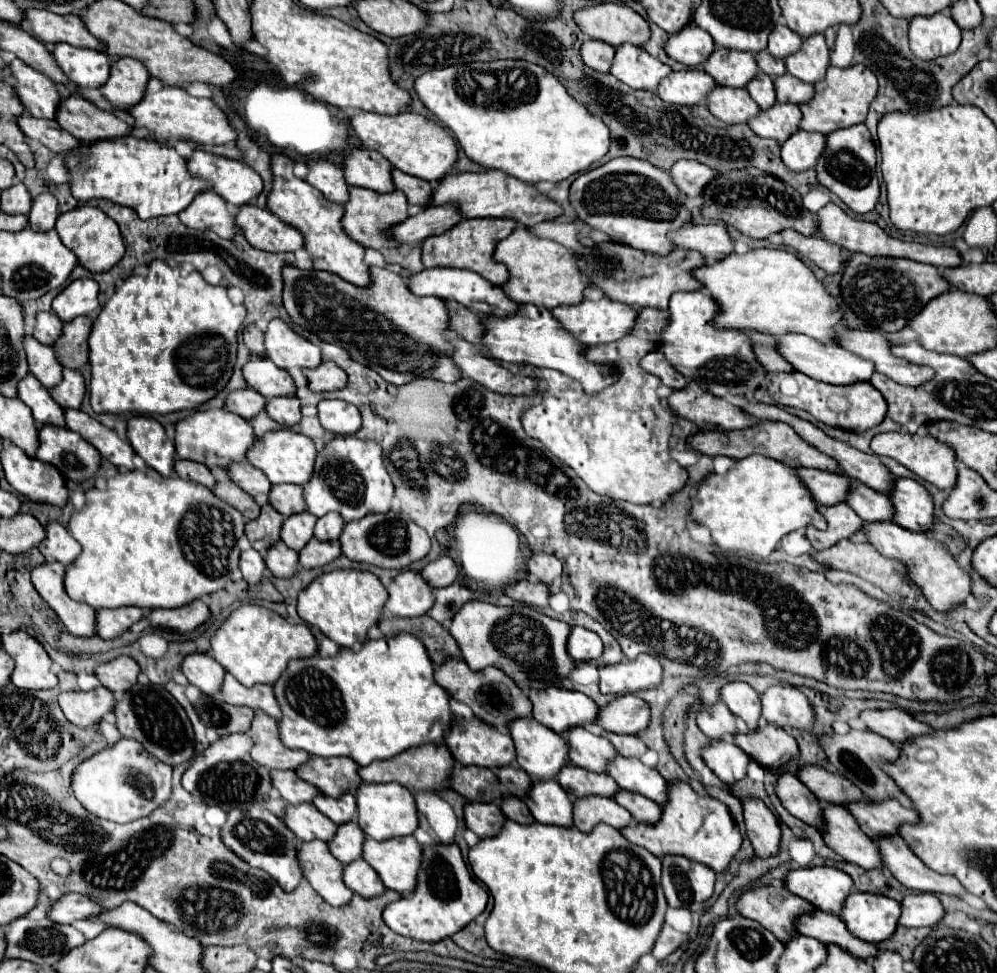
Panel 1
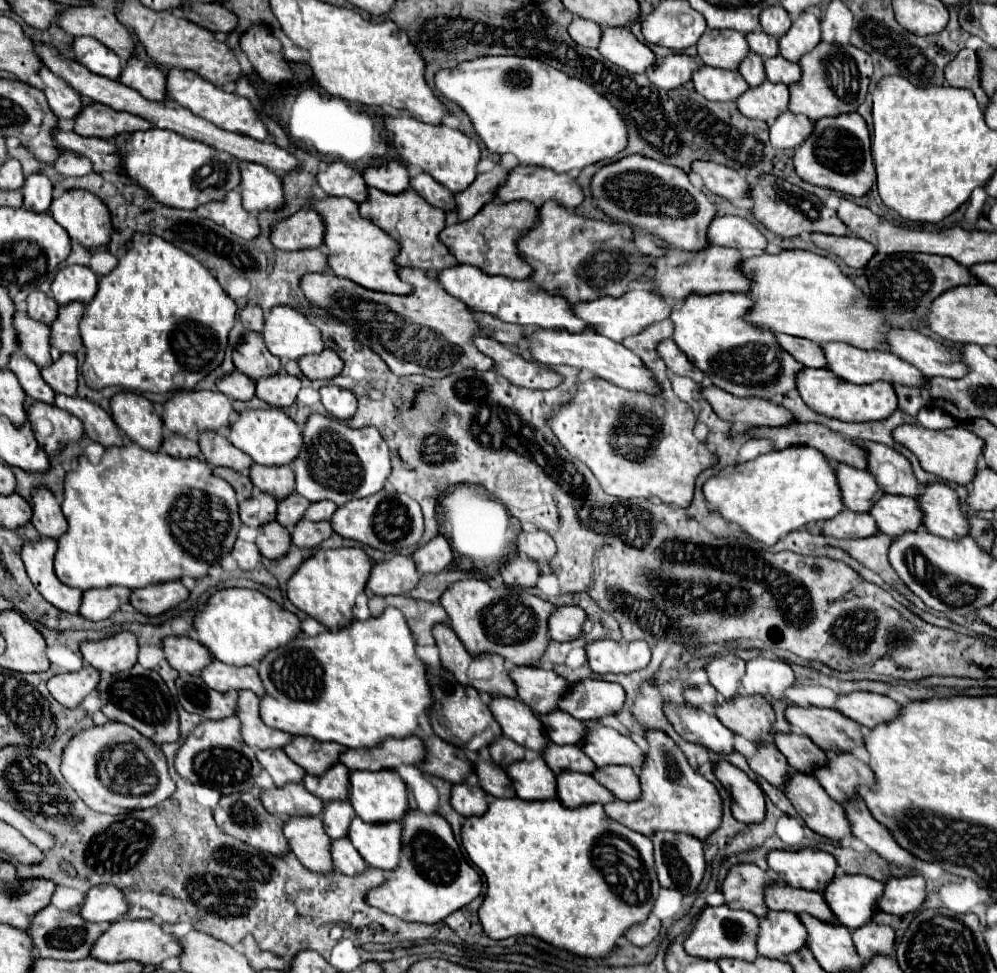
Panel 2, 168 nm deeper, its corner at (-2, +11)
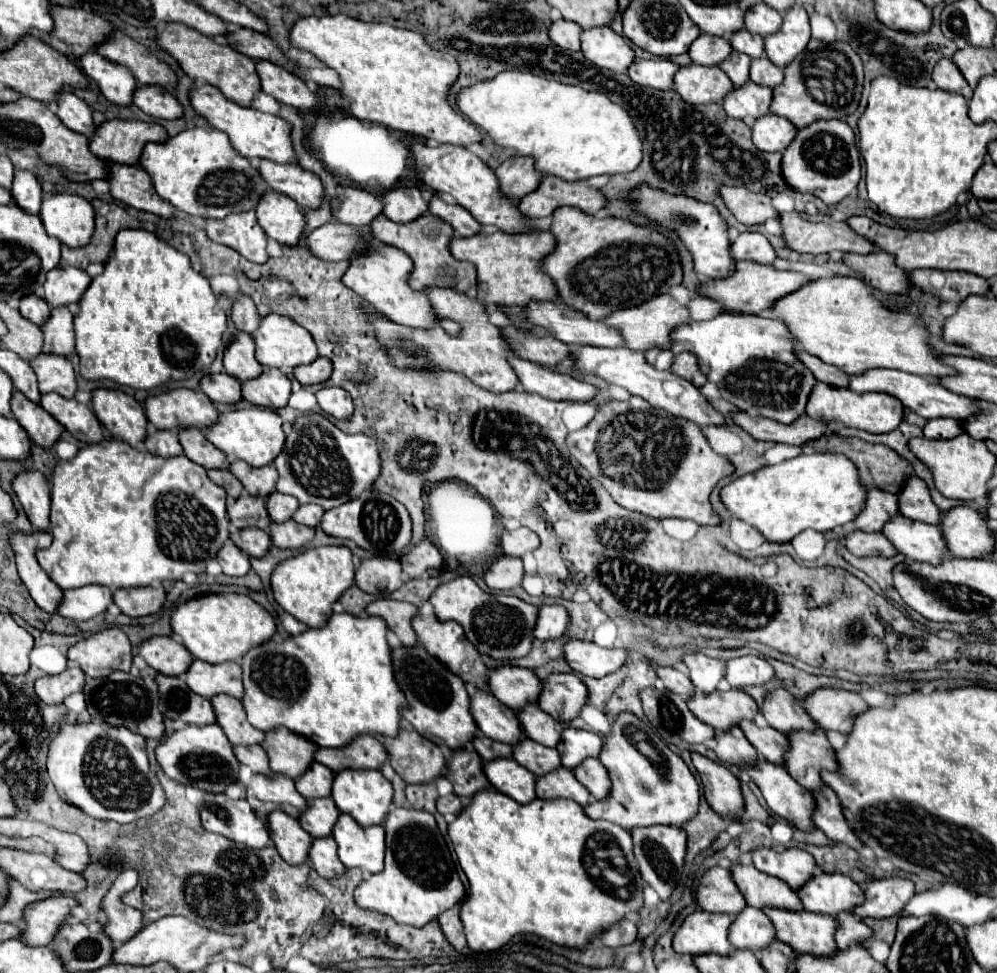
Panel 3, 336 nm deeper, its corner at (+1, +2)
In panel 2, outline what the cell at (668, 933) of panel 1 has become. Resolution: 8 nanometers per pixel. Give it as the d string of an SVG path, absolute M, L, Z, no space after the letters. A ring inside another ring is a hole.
M651 914L647 918L647 922L643 922L641 926L633 926L633 930L629 930L629 934L625 934L625 938L629 938L635 946L649 946L661 932L661 920Z

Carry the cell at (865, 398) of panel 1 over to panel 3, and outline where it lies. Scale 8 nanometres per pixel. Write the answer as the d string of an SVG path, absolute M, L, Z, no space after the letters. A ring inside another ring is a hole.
M818 383L810 395L806 413L822 421L856 427L868 433L890 433L904 419L904 405L898 397L890 393L854 393L848 387L832 387L826 383Z

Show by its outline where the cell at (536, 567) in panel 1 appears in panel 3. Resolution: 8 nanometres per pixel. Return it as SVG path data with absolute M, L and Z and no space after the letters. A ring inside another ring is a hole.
M518 527L514 531L504 529L500 535L500 547L504 555L510 555L510 557L522 557L528 551L534 551L538 545L540 545L540 539L528 527Z

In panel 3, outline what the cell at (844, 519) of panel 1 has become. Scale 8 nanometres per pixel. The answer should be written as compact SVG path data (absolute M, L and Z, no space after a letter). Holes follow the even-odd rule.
M852 531L846 535L846 549L856 557L894 557L896 547L882 533Z

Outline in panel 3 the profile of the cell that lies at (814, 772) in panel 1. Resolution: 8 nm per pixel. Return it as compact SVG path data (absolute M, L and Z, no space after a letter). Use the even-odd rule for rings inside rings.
M740 721L738 727L766 761L782 763L782 751L786 751L786 735L768 725L758 727L754 721Z

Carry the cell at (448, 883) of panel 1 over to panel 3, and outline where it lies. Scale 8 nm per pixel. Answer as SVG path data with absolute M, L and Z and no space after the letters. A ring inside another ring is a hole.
M390 807L386 821L386 859L380 873L368 875L354 891L360 907L384 913L398 923L422 927L436 919L442 911L464 899L464 885L450 857L444 837L428 811Z

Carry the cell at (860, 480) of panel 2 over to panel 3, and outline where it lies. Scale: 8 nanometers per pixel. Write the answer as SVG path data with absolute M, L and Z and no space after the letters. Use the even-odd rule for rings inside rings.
M868 491L866 497L866 507L854 521L860 531L874 533L882 531L884 525L898 515L898 497L896 495L886 495L886 491Z

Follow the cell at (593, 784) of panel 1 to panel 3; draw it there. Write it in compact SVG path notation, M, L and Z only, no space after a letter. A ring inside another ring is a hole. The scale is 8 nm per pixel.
M526 737L522 739L522 743L518 741L512 747L512 757L522 767L532 771L536 777L546 775L546 773L550 773L550 771L560 767L560 759L558 759L558 751L556 749L542 747L540 743L534 743L532 739L526 739Z

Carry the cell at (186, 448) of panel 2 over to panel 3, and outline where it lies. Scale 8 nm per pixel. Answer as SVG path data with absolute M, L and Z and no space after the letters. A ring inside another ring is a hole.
M150 429L148 435L146 435L146 439L144 439L144 447L146 447L152 455L160 455L160 457L182 455L182 445L178 443L176 431Z

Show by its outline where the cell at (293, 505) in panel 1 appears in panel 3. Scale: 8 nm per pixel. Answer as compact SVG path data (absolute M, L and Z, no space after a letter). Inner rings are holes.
M232 461L230 471L238 477L238 481L244 485L246 493L250 493L250 495L268 497L276 489L274 483L278 481L278 473L274 471L272 465L268 465L268 467L250 467L248 463Z

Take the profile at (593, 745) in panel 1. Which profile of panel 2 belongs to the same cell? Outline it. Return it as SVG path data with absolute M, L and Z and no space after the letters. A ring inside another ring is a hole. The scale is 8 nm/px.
M557 710L553 714L545 714L539 716L545 732L549 736L551 742L555 744L575 744L575 746L583 746L587 740L587 728L581 720L573 718L571 714Z

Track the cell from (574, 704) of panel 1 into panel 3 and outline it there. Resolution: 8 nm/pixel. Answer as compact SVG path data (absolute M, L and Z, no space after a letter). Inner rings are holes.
M500 665L488 673L490 693L506 707L518 711L526 703L536 703L540 695L540 679L532 669L516 665Z

